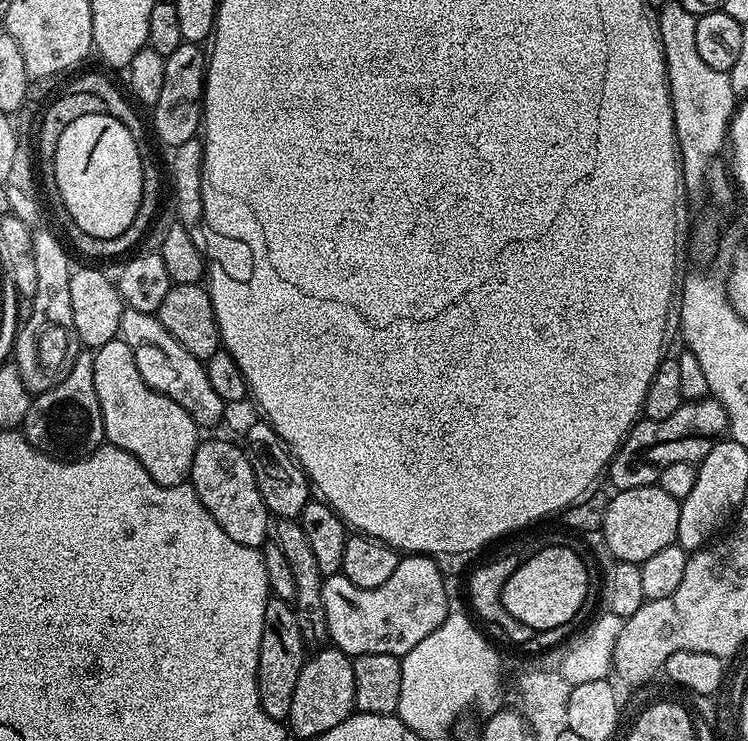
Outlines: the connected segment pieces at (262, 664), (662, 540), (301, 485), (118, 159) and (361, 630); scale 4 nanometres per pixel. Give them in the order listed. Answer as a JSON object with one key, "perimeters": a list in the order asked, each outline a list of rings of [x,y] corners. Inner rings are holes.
{"perimeters":[[[[269,599],[258,650],[258,698],[262,702],[262,710],[266,710],[270,718],[287,721],[294,686],[298,686],[298,674],[302,674],[305,659],[306,645],[298,626],[295,607],[286,600]]],[[[658,486],[631,488],[625,492],[617,491],[615,495],[609,499],[602,525],[604,544],[615,559],[642,565],[646,558],[658,554],[662,546],[676,543],[679,500],[670,498],[670,494]]],[[[267,422],[250,425],[246,451],[248,459],[252,461],[254,478],[258,482],[258,494],[262,494],[262,502],[267,506],[269,513],[281,520],[299,518],[310,499],[310,481],[275,428]]],[[[91,112],[82,118],[70,122],[66,130],[62,130],[62,138],[58,138],[58,146],[54,154],[54,174],[58,182],[58,190],[62,194],[62,202],[72,208],[72,216],[88,228],[88,232],[96,232],[96,236],[112,236],[112,232],[120,232],[128,220],[132,220],[132,212],[136,212],[136,201],[141,201],[143,194],[142,158],[136,145],[137,139],[118,119],[105,113]]],[[[428,554],[405,555],[398,562],[398,570],[394,570],[394,574],[390,574],[390,578],[386,578],[386,582],[382,582],[382,586],[378,586],[377,588],[359,588],[358,586],[354,586],[354,582],[350,582],[350,578],[346,578],[342,574],[325,576],[324,585],[322,586],[322,606],[326,606],[328,640],[331,641],[335,647],[342,649],[346,655],[353,658],[361,656],[362,654],[390,654],[391,656],[404,657],[407,652],[414,650],[414,646],[418,646],[418,642],[422,642],[422,638],[427,638],[430,634],[434,634],[434,630],[441,628],[442,622],[449,619],[450,603],[447,598],[444,579],[445,576],[438,570],[435,559]]]]}

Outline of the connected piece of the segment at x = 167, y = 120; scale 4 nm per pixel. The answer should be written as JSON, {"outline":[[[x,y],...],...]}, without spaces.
{"outline":[[[182,43],[174,54],[164,57],[166,66],[166,78],[162,78],[162,94],[158,94],[158,102],[151,109],[152,126],[150,128],[156,131],[156,136],[164,144],[169,144],[169,149],[174,150],[182,146],[182,142],[190,142],[201,131],[202,117],[205,110],[204,103],[204,77],[208,70],[208,57],[205,49],[199,44]]]}

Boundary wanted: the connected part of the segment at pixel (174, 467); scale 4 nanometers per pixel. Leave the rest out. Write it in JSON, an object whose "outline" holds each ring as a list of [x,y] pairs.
{"outline":[[[119,338],[106,342],[106,346],[95,349],[94,390],[102,406],[104,439],[115,448],[134,454],[138,462],[164,488],[183,485],[189,479],[194,454],[198,443],[198,425],[170,398],[155,392],[138,374],[134,352]]]}

